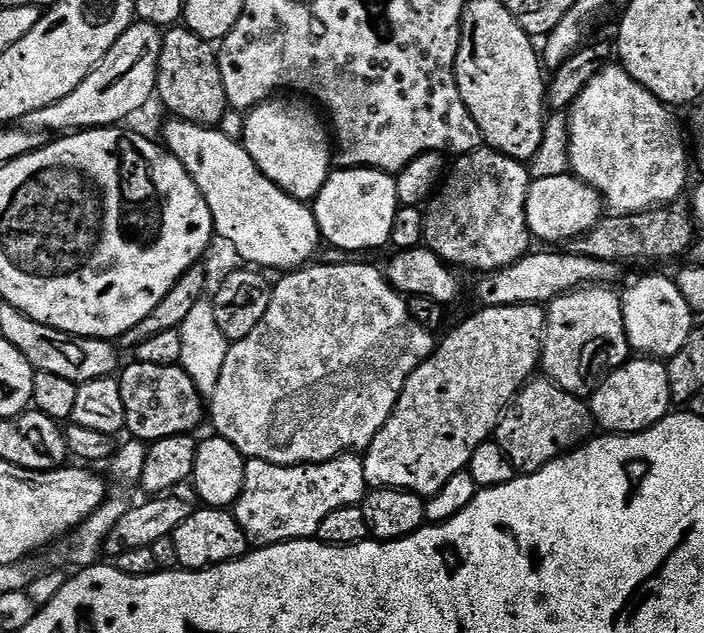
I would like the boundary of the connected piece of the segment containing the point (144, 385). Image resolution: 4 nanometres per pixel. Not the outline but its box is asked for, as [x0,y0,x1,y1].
[118,362,205,442]

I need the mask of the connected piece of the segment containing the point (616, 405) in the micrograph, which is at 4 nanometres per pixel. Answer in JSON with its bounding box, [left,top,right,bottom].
[590,358,673,434]

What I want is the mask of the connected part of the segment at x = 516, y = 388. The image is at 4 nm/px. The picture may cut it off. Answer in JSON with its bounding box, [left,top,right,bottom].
[363,304,546,497]

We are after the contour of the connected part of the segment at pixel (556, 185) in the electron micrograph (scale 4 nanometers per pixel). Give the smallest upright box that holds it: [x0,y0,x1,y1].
[526,174,602,246]

